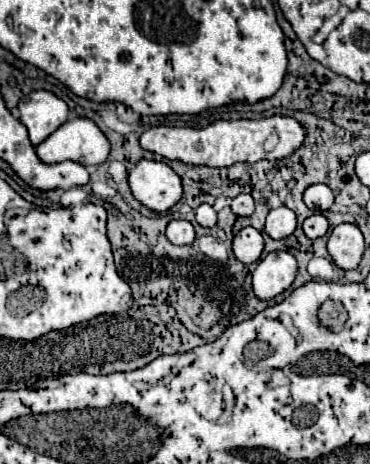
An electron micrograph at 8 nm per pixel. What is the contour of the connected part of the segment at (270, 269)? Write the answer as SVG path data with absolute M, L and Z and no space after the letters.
M289 251L269 253L253 271L253 291L259 299L273 299L291 287L297 273L297 261Z

